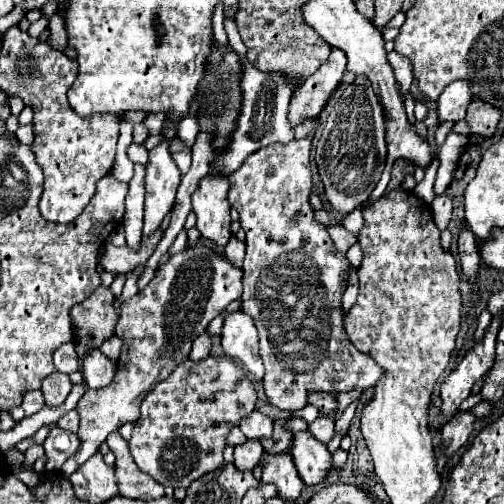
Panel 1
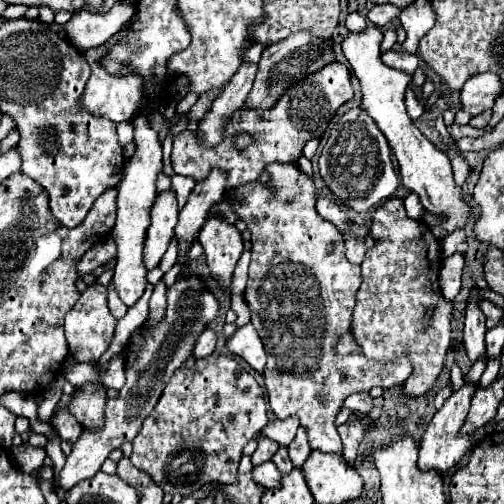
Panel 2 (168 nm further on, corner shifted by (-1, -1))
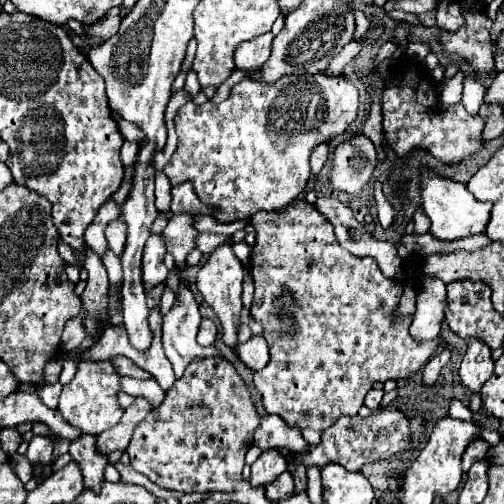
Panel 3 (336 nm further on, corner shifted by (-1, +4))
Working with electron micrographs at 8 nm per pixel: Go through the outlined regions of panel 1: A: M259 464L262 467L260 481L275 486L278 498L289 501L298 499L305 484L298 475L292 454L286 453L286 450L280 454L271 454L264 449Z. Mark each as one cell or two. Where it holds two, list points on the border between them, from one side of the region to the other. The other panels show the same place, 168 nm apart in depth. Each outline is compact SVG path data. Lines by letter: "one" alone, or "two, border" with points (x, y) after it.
A: one

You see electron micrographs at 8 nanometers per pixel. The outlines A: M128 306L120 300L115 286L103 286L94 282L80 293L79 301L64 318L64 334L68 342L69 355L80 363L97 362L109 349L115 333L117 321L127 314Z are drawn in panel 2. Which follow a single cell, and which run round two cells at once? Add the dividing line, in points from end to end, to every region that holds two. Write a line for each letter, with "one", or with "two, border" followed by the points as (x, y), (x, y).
A: two, border (108, 286), (107, 306), (110, 313), (118, 320)

